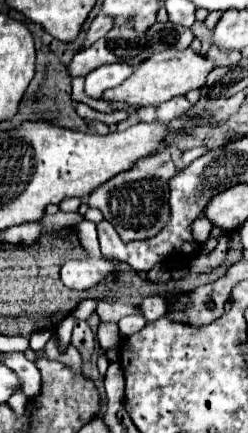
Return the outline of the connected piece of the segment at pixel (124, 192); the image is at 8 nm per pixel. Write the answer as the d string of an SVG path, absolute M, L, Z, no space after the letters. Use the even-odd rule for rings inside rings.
M170 148L160 150L158 154L146 156L136 162L134 168L126 170L126 174L118 174L98 186L88 196L88 206L102 210L104 218L114 224L118 236L124 242L134 240L146 240L156 236L166 222L170 220L170 208L168 208L168 180L176 174L176 166L170 158Z

